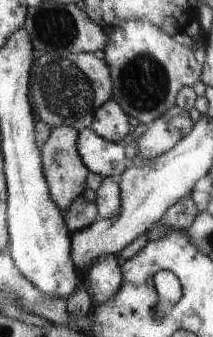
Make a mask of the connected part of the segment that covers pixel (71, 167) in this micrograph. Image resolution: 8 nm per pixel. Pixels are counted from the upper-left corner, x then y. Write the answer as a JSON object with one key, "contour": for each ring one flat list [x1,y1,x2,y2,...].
{"contour":[[44,120,37,121,37,142,44,155,44,174,51,188,52,198,59,209,66,213,87,188,88,167,78,150,79,132,71,126,52,127]]}

